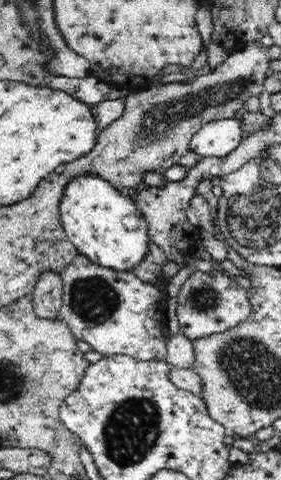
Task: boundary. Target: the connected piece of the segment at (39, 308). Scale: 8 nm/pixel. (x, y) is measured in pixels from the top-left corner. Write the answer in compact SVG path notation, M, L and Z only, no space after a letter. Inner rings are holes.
M51 269L42 272L30 294L38 318L55 320L59 317L62 306L62 278L60 273Z

